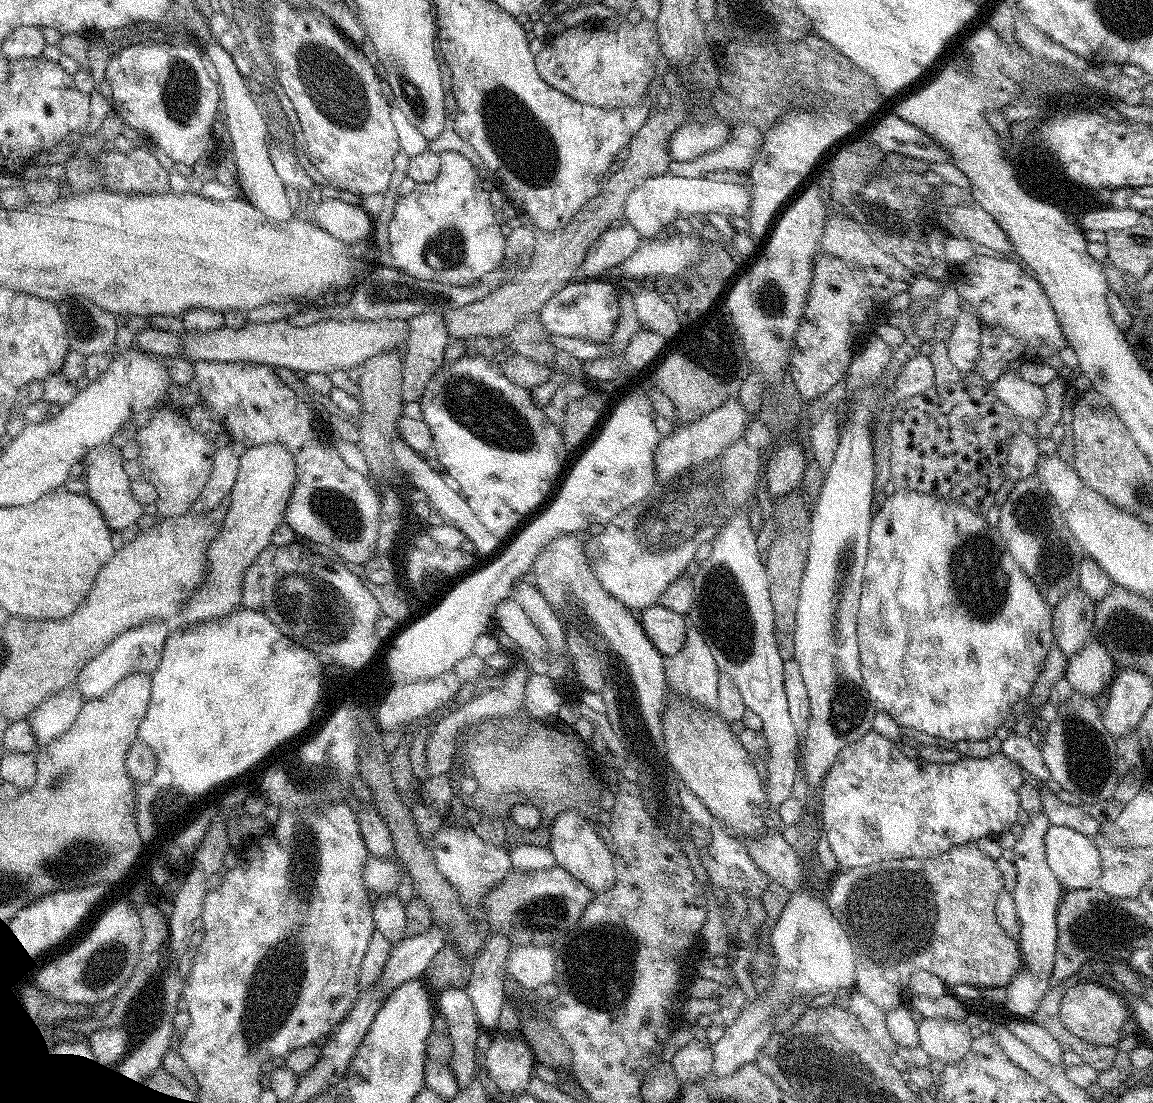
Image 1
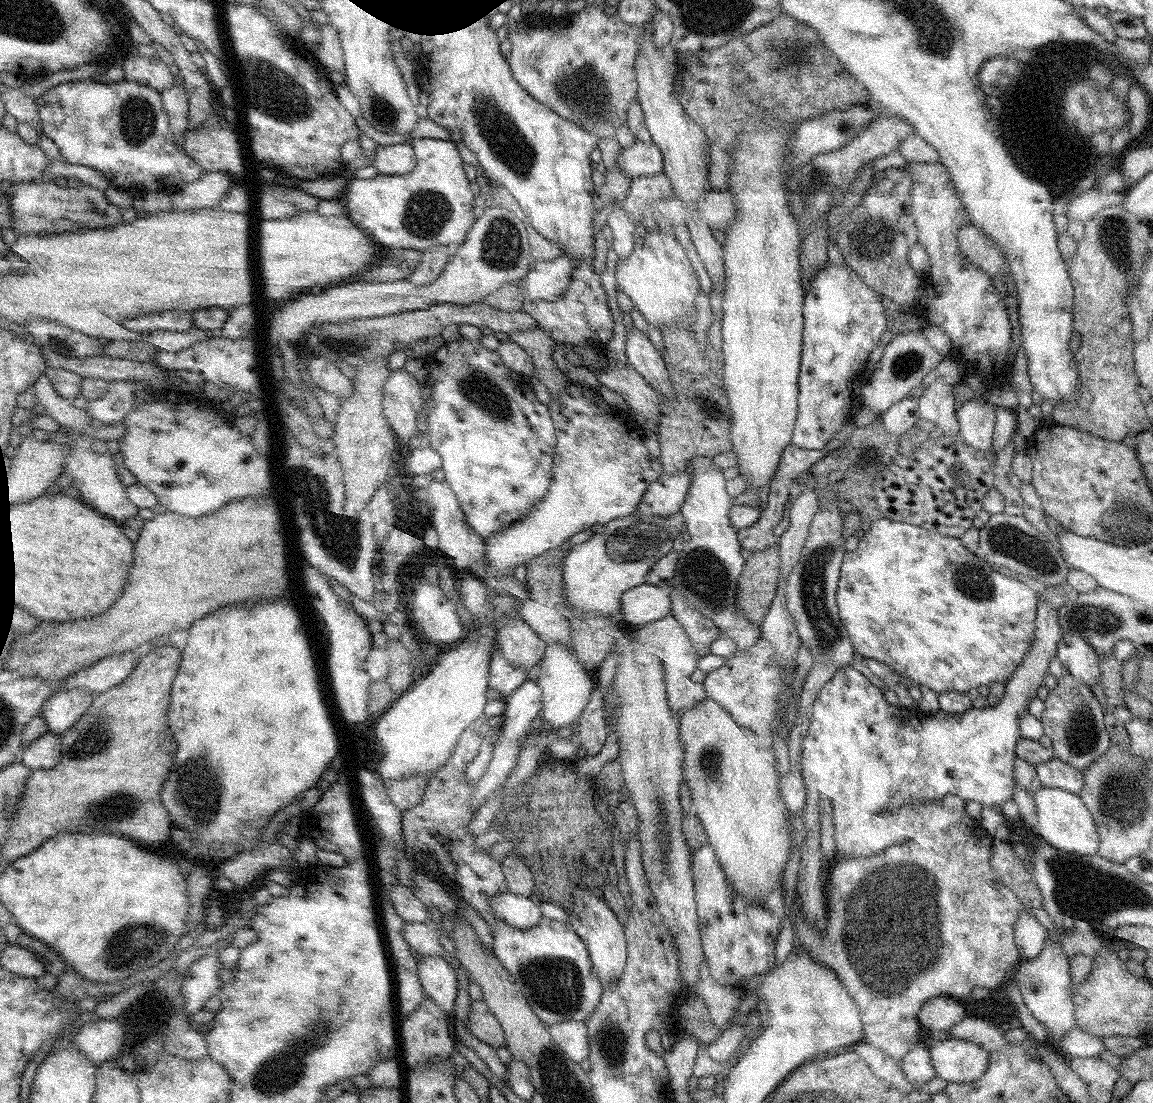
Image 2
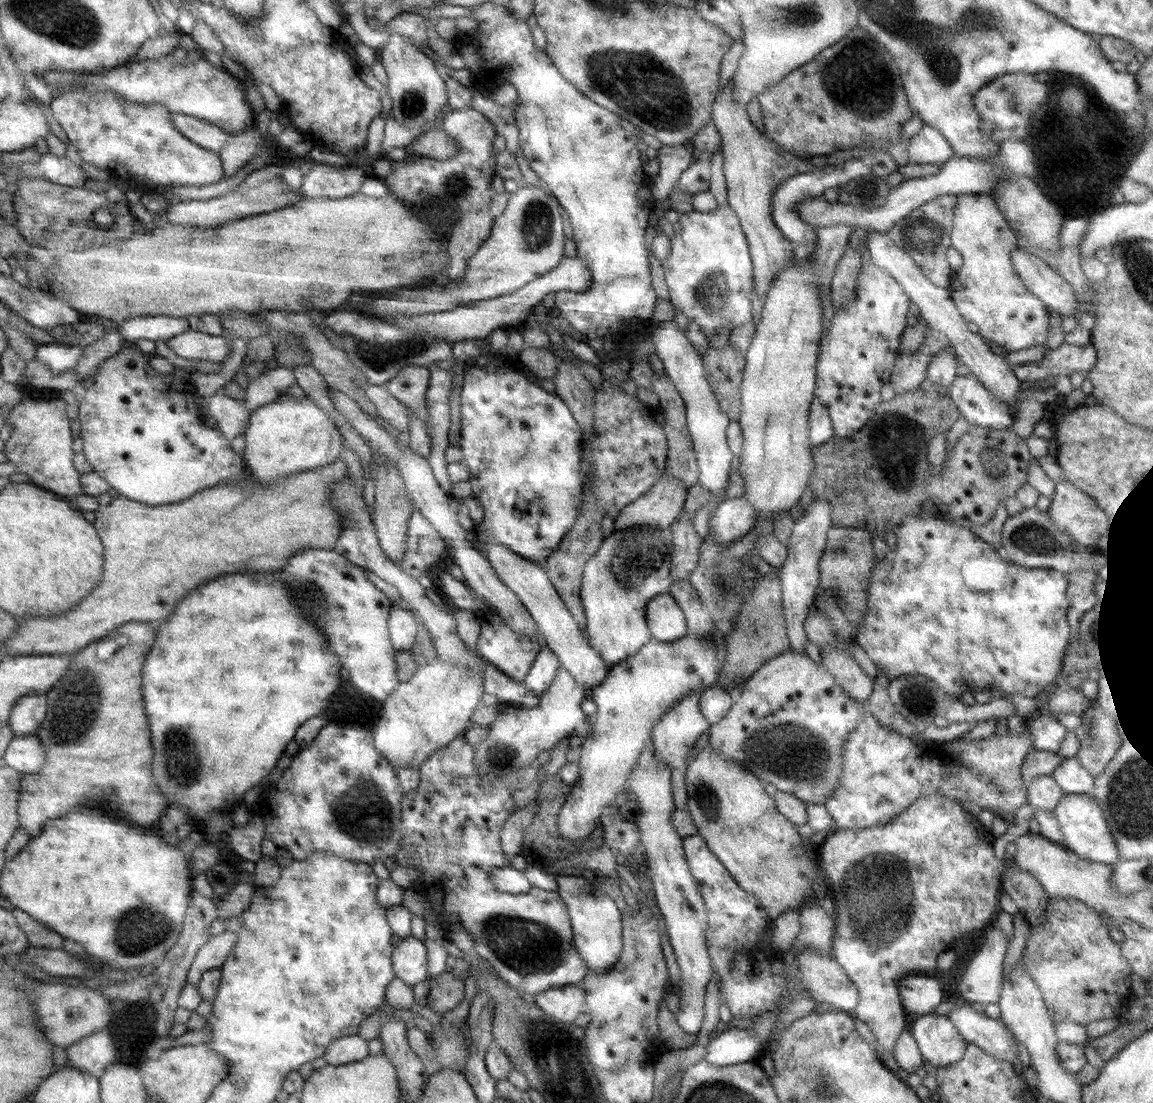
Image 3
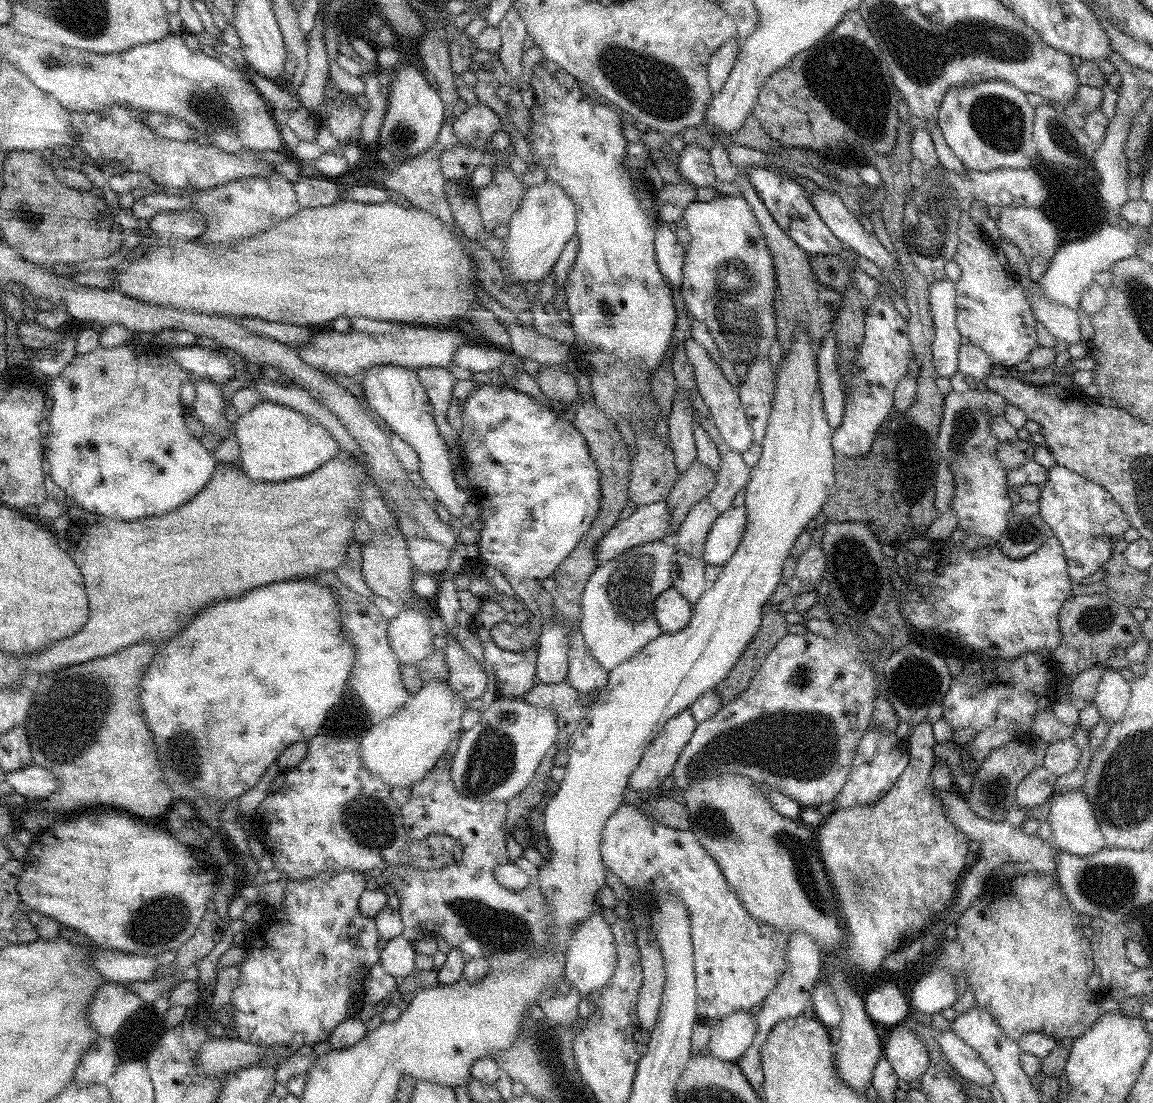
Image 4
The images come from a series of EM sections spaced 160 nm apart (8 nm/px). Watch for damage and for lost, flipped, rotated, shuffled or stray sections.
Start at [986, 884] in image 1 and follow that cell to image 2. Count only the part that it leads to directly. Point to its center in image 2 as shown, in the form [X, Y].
[939, 919]

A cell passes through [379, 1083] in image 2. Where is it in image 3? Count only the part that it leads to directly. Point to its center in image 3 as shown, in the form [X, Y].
[351, 1049]

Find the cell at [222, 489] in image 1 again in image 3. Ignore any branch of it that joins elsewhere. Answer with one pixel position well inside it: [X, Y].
[234, 417]

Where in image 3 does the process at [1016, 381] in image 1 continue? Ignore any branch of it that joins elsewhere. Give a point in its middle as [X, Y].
[934, 304]

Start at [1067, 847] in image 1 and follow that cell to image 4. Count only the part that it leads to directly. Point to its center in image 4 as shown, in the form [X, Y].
[1076, 828]

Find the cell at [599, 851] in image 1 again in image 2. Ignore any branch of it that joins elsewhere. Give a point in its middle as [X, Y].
[606, 942]

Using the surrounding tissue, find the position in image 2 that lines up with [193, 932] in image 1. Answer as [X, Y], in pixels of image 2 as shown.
[232, 934]

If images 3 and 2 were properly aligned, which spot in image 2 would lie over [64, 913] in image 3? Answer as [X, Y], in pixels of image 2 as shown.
[64, 918]

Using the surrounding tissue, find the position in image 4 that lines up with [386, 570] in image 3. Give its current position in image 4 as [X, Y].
[381, 584]

